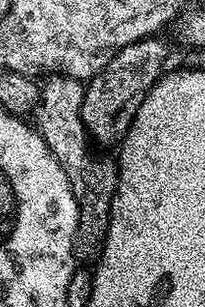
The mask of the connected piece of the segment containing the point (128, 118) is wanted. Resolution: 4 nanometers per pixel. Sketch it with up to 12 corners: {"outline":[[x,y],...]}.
{"outline":[[158,35],[86,81],[81,122],[100,149],[122,141],[168,67]]}

